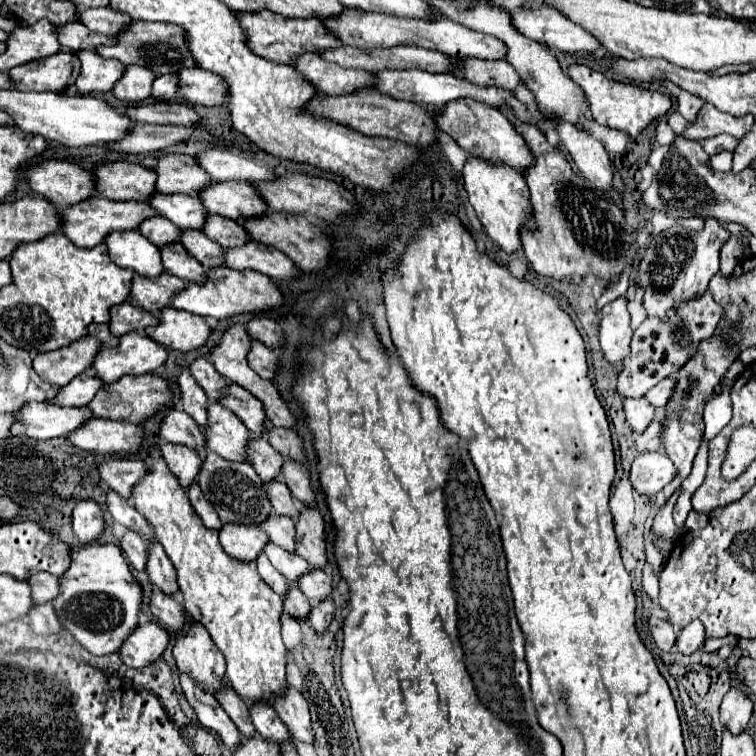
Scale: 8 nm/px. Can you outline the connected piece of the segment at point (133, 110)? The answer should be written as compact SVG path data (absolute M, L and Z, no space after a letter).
M155 102L131 106L125 110L133 122L141 124L179 124L179 126L195 126L201 118L199 114L183 102Z

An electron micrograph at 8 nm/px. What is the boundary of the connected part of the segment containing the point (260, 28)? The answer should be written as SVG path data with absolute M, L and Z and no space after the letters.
M255 12L255 14L237 14L245 34L247 34L247 44L249 48L277 64L291 64L295 56L301 56L301 52L317 52L317 50L329 50L343 46L337 36L325 28L325 24L317 18L311 20L283 20L281 16L275 16L271 12Z

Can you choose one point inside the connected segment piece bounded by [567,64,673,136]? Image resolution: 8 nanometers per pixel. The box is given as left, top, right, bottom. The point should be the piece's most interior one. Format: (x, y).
(628, 107)

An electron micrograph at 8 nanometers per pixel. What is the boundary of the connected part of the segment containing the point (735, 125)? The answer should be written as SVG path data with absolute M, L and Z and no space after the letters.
M705 104L697 116L697 122L691 124L683 136L689 140L701 140L701 138L713 138L719 134L729 134L735 136L737 140L741 140L753 124L753 116L743 116L743 118L735 118L731 114L719 112L715 106Z

